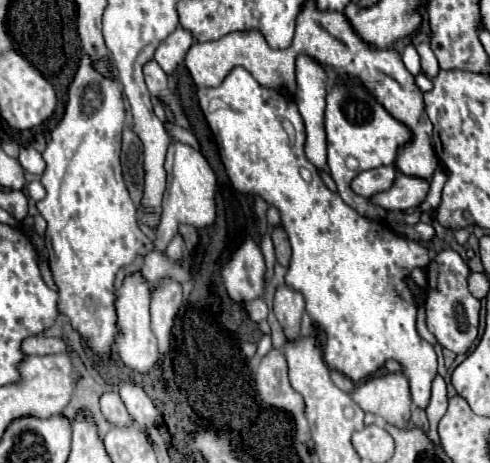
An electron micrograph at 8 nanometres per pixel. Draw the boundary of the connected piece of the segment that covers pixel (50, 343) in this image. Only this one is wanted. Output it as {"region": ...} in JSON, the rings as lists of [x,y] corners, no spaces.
{"region":[[[32,336],[22,342],[22,354],[26,356],[48,356],[48,354],[60,354],[64,350],[66,350],[66,344],[60,338]]]}

